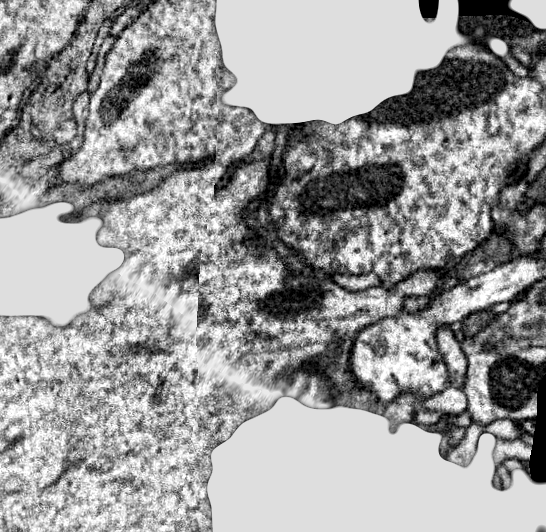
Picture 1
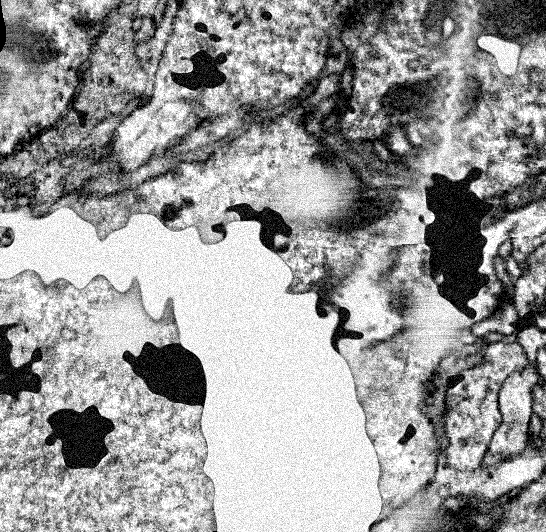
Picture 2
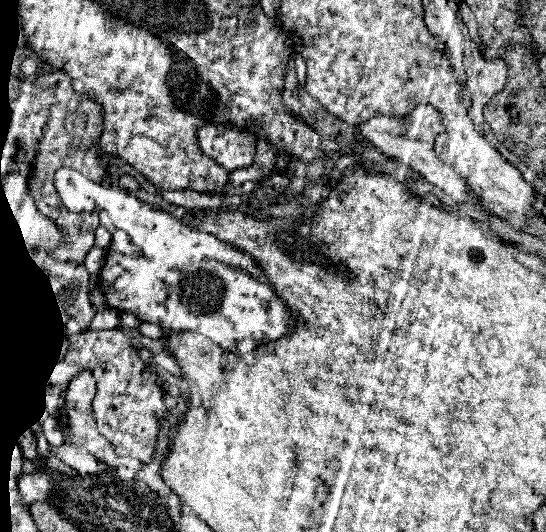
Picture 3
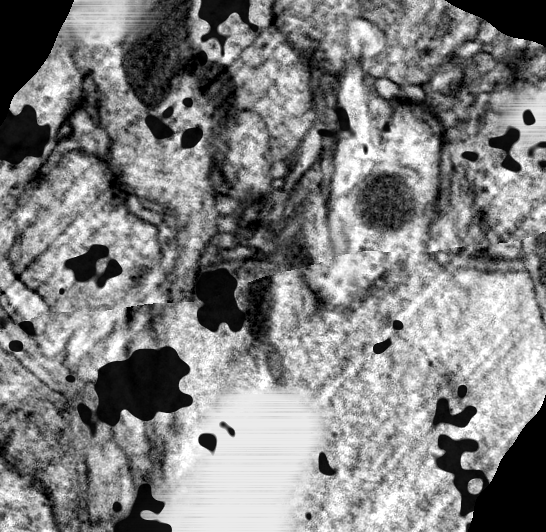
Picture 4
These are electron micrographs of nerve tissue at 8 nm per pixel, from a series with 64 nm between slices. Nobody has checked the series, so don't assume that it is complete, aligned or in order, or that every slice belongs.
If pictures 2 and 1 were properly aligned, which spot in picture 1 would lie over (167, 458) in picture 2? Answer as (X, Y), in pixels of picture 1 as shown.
(86, 496)

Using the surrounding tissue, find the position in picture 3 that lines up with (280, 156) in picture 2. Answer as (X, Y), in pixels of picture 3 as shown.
(371, 188)

